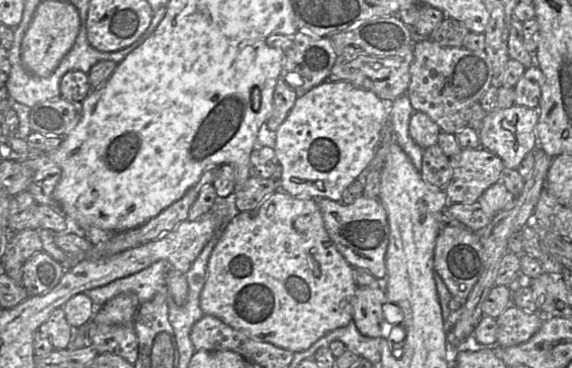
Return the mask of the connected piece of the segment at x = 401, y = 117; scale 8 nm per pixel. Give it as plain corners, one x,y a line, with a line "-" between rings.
403,94
389,104
389,120
396,133
396,142
408,155
416,169
421,171
424,150
413,141
409,134
410,118
415,111
410,98
407,94

